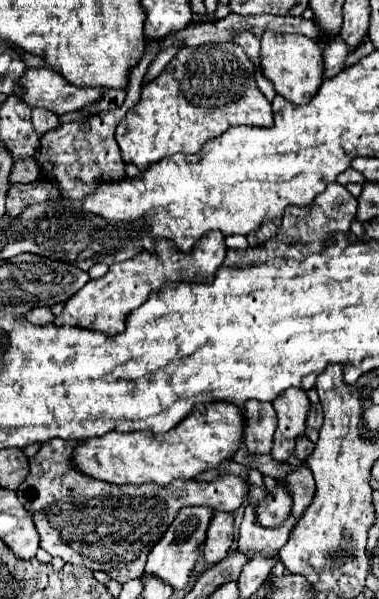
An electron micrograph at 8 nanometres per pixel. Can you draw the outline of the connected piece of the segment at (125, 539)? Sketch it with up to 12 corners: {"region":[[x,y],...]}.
{"region":[[50,439],[16,489],[42,549],[142,577],[184,507],[236,511],[248,483],[142,487],[74,471]]}

